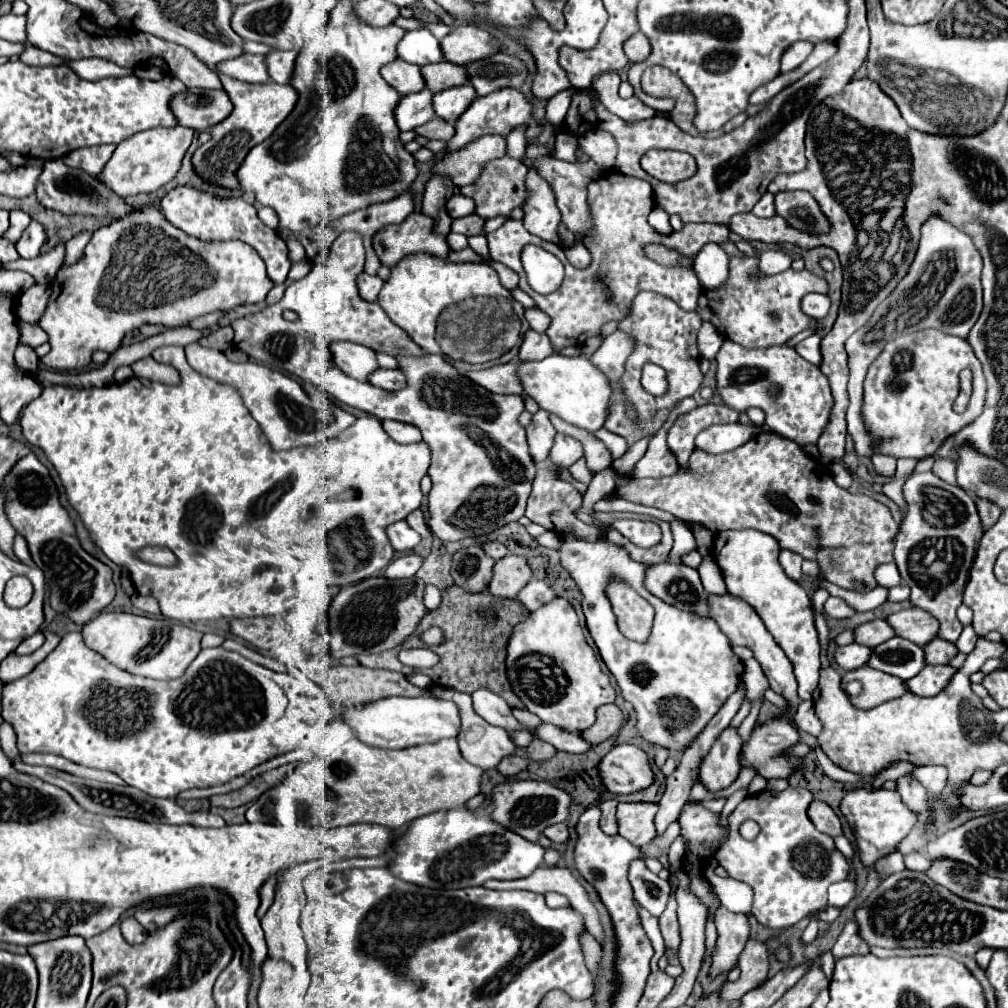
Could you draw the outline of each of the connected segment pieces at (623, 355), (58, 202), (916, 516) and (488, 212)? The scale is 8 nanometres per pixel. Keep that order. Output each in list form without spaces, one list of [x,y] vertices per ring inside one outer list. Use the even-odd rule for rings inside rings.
[[[617,329],[615,333],[603,339],[601,347],[591,355],[591,361],[609,377],[611,383],[617,383],[617,379],[625,371],[625,361],[629,359],[633,347],[633,339],[625,335],[625,331]]]
[[[61,159],[45,161],[45,167],[35,185],[35,197],[39,199],[39,203],[43,207],[55,209],[55,211],[61,211],[67,215],[83,213],[83,215],[103,215],[103,217],[113,219],[113,217],[123,217],[129,211],[133,211],[133,207],[129,207],[121,197],[117,197],[113,191],[109,191],[93,175],[89,175],[81,169],[71,169]]]
[[[931,471],[913,473],[903,485],[907,515],[895,539],[895,563],[903,581],[911,587],[911,603],[935,615],[941,623],[939,637],[957,641],[961,623],[955,615],[961,605],[969,569],[983,535],[975,501],[957,485],[949,485]]]
[[[501,157],[495,161],[489,161],[481,173],[481,177],[471,183],[461,187],[461,195],[471,197],[475,201],[475,213],[481,215],[483,219],[491,219],[491,217],[509,217],[509,213],[515,207],[521,207],[523,199],[527,199],[527,187],[525,187],[525,177],[527,177],[527,167],[523,165],[523,161],[519,159],[511,159],[511,157]]]

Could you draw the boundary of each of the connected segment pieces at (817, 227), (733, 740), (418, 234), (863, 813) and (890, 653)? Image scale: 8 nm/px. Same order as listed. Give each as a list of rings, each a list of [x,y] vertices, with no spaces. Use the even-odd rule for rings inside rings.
[[[783,191],[775,195],[775,209],[791,227],[813,235],[831,231],[831,223],[807,191]]]
[[[727,727],[727,731],[719,735],[711,751],[705,755],[701,763],[701,783],[705,783],[709,793],[725,789],[737,779],[741,771],[739,767],[741,743],[743,741],[739,737],[739,731],[733,727]]]
[[[411,213],[403,223],[381,227],[379,235],[375,235],[373,249],[381,263],[393,267],[399,259],[409,253],[425,251],[437,257],[447,257],[451,247],[445,235],[435,235],[429,215]]]
[[[855,789],[849,791],[841,803],[841,811],[847,817],[855,839],[857,849],[861,855],[861,861],[865,867],[871,867],[881,857],[897,851],[897,845],[909,835],[913,825],[917,823],[917,813],[913,813],[901,799],[897,791],[867,791],[867,789]]]
[[[893,637],[873,649],[873,655],[867,665],[907,681],[915,677],[927,663],[923,647],[901,637]]]

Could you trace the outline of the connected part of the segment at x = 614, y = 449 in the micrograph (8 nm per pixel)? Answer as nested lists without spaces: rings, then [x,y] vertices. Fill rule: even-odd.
[[[599,429],[595,435],[605,443],[605,447],[611,451],[613,457],[623,455],[627,451],[627,443],[625,443],[623,437],[619,437],[619,435],[615,435],[615,433],[607,431],[607,429]]]

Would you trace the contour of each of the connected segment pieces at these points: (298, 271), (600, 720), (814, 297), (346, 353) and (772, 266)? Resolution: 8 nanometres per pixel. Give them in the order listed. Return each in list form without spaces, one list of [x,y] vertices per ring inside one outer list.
[[[309,259],[293,263],[293,267],[289,271],[289,279],[301,279],[301,277],[305,277],[311,271],[311,267],[313,267],[313,263]]]
[[[615,703],[613,705],[603,705],[603,707],[597,709],[597,721],[589,729],[585,729],[581,735],[591,745],[599,745],[605,739],[617,735],[617,731],[621,729],[623,723],[625,723],[625,715]]]
[[[809,293],[801,299],[801,309],[811,319],[823,319],[829,311],[829,299],[827,295],[821,295],[821,293]]]
[[[339,341],[331,345],[331,353],[335,357],[335,365],[349,377],[359,379],[359,381],[369,381],[371,371],[379,369],[377,355],[373,349],[349,343],[349,341]]]
[[[765,251],[759,255],[759,265],[757,265],[757,277],[763,275],[777,275],[781,271],[787,271],[791,267],[791,257],[785,255],[783,251]]]

